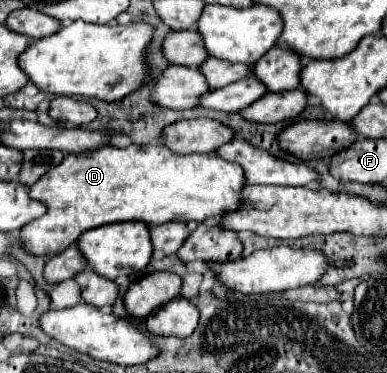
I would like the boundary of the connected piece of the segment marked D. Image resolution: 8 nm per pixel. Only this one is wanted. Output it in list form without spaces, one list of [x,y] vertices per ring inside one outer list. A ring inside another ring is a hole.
[[[127,146],[127,148],[97,148],[97,152],[69,154],[59,166],[53,166],[37,184],[29,188],[31,198],[41,200],[47,206],[47,214],[21,228],[25,250],[41,254],[57,254],[79,240],[79,236],[91,228],[99,228],[113,222],[141,220],[149,226],[165,222],[203,222],[207,218],[225,216],[241,206],[241,192],[245,188],[243,168],[239,164],[221,160],[217,154],[175,154],[167,146]]]

